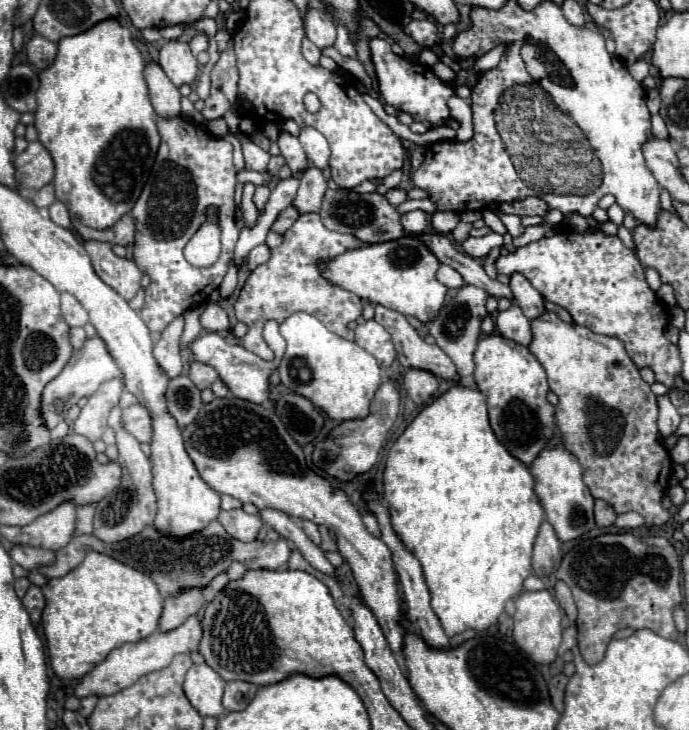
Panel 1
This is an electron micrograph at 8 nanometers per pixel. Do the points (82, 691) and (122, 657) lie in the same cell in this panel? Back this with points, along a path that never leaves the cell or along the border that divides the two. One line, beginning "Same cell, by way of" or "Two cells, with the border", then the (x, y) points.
Same cell, by way of (101, 672)

